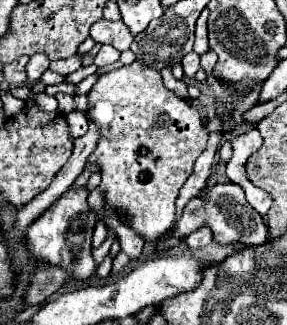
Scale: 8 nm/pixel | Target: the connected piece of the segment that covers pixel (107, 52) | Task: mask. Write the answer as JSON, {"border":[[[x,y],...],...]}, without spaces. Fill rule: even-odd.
{"border":[[[104,45],[104,47],[100,49],[100,53],[96,55],[94,63],[96,63],[98,67],[108,67],[108,65],[116,63],[118,59],[120,59],[120,51],[118,51],[118,49],[114,49],[112,45]]]}

